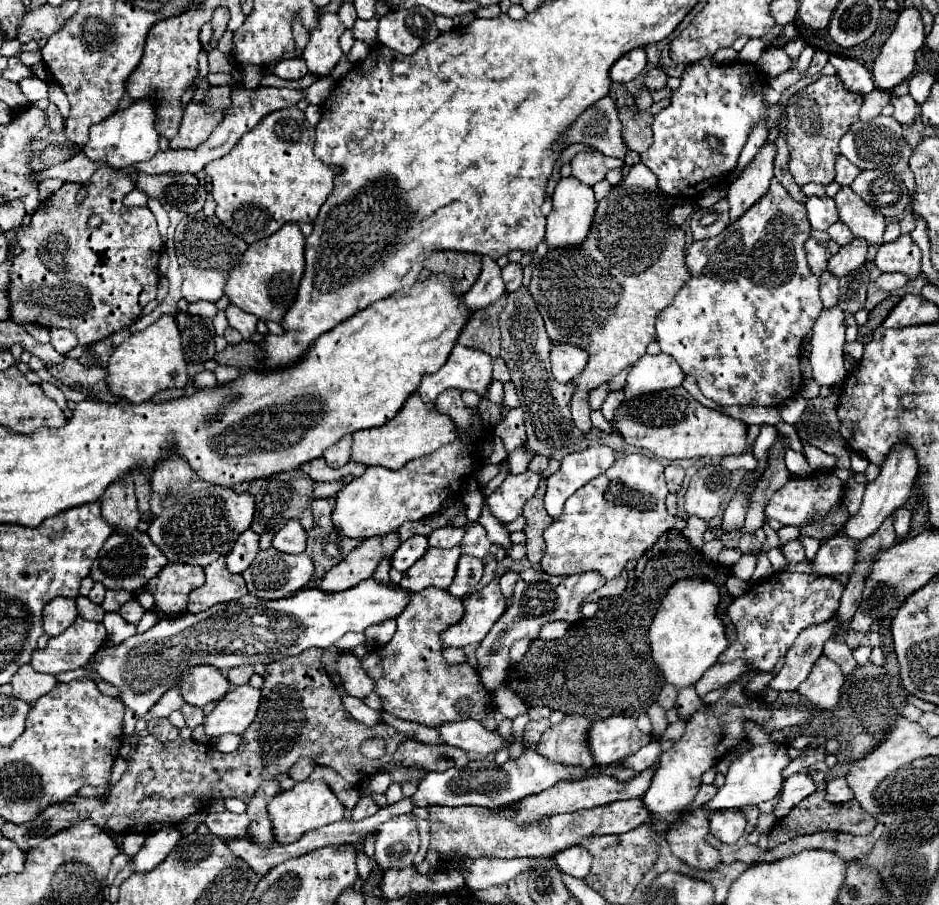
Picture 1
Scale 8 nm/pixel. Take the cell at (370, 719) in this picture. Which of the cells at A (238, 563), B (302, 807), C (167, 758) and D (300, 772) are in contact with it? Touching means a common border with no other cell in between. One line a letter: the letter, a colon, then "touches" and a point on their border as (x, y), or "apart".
A: apart
B: apart
C: touches (354, 717)
D: apart

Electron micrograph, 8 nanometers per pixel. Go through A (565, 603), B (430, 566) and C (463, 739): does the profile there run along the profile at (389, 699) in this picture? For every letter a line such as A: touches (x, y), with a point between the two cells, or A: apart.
A: touches (480, 679)
B: touches (428, 586)
C: touches (466, 719)

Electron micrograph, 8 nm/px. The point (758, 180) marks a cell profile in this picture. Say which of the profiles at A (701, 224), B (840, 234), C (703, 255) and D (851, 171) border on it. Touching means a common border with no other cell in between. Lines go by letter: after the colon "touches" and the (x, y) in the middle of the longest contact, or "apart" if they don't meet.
A: touches (729, 208)
B: apart
C: touches (754, 203)
D: apart

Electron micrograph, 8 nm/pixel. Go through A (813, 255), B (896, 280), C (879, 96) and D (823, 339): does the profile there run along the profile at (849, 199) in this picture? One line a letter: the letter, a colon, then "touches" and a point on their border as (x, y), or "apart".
A: apart
B: apart
C: apart
D: apart

